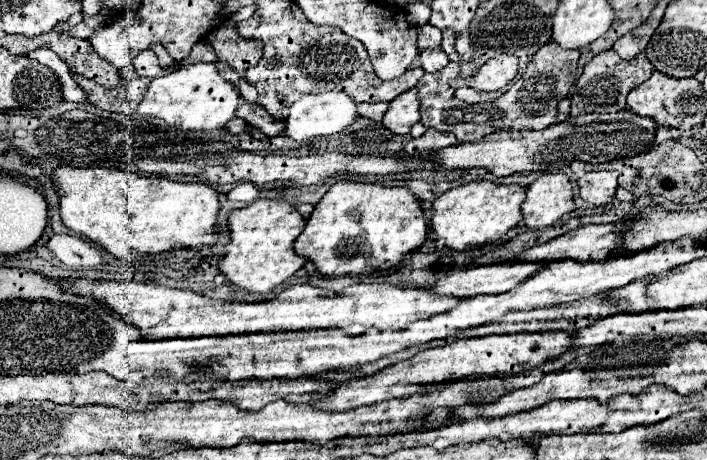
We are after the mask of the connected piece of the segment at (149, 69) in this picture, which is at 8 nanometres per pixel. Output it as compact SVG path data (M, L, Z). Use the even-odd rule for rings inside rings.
M144 50L144 52L140 52L140 54L136 56L134 64L136 64L136 74L138 74L138 76L148 76L148 78L166 76L166 74L170 74L172 70L176 70L176 66L162 68L160 62L158 62L158 56L156 56L152 50Z

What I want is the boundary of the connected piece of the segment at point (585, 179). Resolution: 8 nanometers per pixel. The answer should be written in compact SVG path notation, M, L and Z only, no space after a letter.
M586 172L578 180L580 196L596 206L612 204L614 194L618 188L618 174L616 172Z

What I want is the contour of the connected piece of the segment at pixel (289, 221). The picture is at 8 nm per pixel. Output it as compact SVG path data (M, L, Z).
M256 200L248 208L234 210L228 218L232 240L224 246L218 260L220 272L236 286L250 292L270 292L296 270L300 270L308 258L294 252L294 240L304 230L304 216L288 202L282 200Z

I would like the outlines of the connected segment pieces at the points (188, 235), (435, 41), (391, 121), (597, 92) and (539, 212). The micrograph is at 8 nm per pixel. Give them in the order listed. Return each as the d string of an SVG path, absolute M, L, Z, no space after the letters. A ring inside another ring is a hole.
M72 166L56 168L52 180L60 196L62 222L70 230L90 238L92 242L98 242L102 248L106 248L118 259L131 262L139 256L158 254L174 248L196 248L218 242L214 226L222 204L218 200L218 192L210 184L192 184L192 182L180 184L166 178L140 176L136 172L128 172L122 168L72 168Z
M430 24L418 26L418 40L416 40L418 52L422 52L426 48L438 48L440 40L442 40L442 32L438 28L432 28Z
M406 90L390 102L388 112L382 118L382 124L394 134L408 134L410 128L420 120L420 102L418 90Z
M606 50L596 54L586 66L584 74L576 82L574 94L572 94L572 110L570 116L582 116L582 114L604 114L604 112L620 112L626 108L626 96L630 90L634 90L638 84L646 82L652 76L654 68L650 60L644 54L638 54L632 60L622 60L614 50Z
M542 174L536 182L528 186L526 200L522 204L524 222L530 228L546 228L560 220L564 214L572 212L572 184L566 174Z

